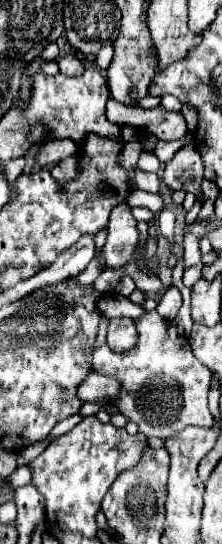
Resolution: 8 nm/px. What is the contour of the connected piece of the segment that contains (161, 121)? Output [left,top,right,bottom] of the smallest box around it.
[106,99,188,141]

